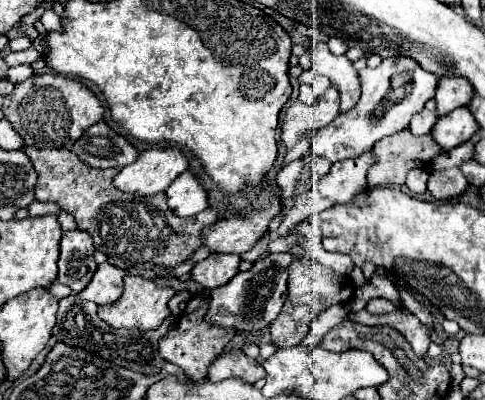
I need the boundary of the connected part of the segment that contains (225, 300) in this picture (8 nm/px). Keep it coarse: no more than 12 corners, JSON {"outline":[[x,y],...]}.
{"outline":[[293,252],[267,254],[211,292],[207,320],[261,330],[285,302]]}

